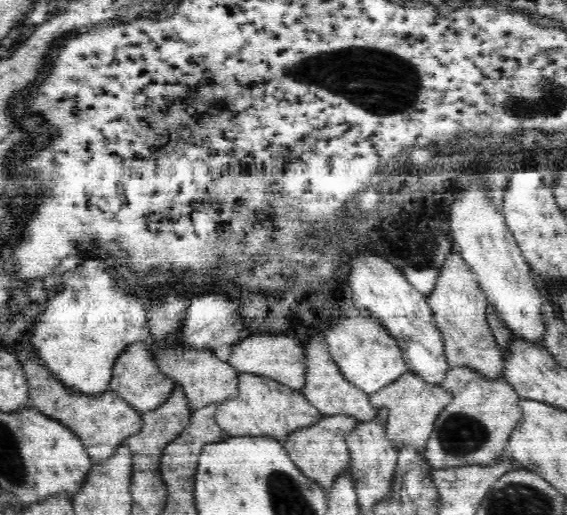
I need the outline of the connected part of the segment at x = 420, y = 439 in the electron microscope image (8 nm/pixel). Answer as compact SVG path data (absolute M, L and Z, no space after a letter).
M411 371L393 384L370 395L373 408L387 414L386 432L387 437L393 442L394 447L401 451L403 447L413 447L424 455L427 451L427 440L433 431L437 416L445 409L452 400L448 393L440 385L428 385L421 377Z

